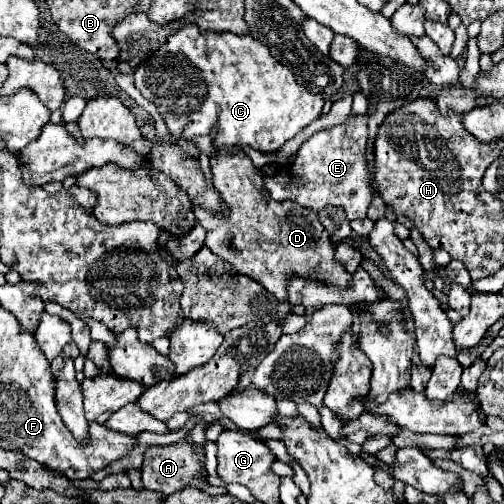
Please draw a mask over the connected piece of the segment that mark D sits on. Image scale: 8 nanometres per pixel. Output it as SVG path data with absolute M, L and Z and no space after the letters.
M215 146L215 154L211 156L211 178L213 178L213 186L219 190L223 202L229 208L229 216L221 216L221 214L211 214L205 208L193 208L199 224L203 228L207 228L207 246L217 254L223 256L223 260L227 260L229 264L233 264L241 274L247 274L249 278L255 278L259 284L263 284L267 290L271 290L271 294L275 294L275 298L283 300L287 298L287 278L289 276L303 276L303 278L315 278L315 280L323 280L323 282L333 282L337 286L345 286L347 282L351 282L351 274L345 272L339 262L335 262L335 246L329 238L329 232L321 226L317 212L303 208L291 200L283 200L283 202L275 202L269 198L269 192L263 184L263 176L259 172L255 172L255 166L251 162L251 158L241 150L241 148L227 148L227 146Z

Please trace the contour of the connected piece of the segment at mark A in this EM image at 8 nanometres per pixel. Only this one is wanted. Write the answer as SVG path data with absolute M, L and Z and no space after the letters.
M181 438L175 444L169 446L151 446L143 454L143 466L141 466L141 482L145 490L153 490L167 498L169 494L181 492L189 486L189 478L197 476L203 478L207 476L205 472L205 450L195 448L195 444L189 438Z

